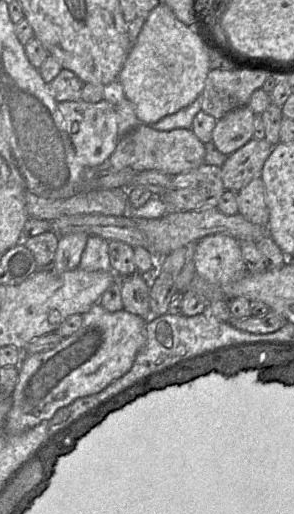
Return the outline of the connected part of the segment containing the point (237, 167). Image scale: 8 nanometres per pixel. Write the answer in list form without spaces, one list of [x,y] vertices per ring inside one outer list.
[[[251,138],[245,145],[228,155],[221,166],[224,188],[238,192],[251,180],[260,177],[263,165],[274,146],[265,138]]]

